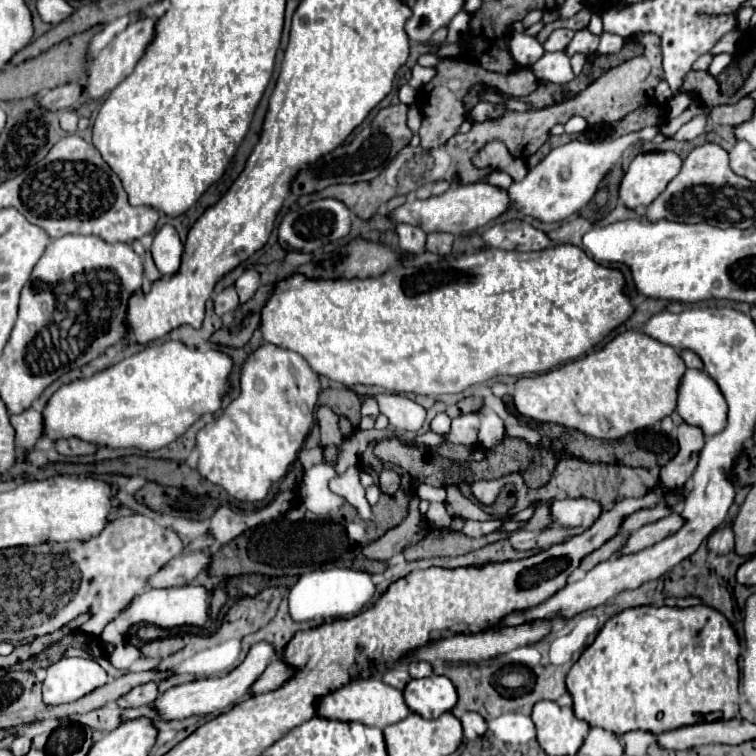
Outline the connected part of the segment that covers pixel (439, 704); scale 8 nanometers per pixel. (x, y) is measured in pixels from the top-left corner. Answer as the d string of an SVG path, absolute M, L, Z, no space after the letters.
M430 675L412 679L404 687L404 701L412 713L424 719L436 719L456 705L456 689L448 677Z

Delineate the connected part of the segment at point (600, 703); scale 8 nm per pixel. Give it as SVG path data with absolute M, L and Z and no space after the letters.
M642 605L642 607L632 607L632 609L624 609L622 613L610 617L604 627L600 629L600 633L596 635L594 643L588 645L584 649L584 653L580 655L580 659L572 665L572 669L566 675L566 687L574 699L574 715L578 719L584 719L588 725L592 727L602 727L606 731L612 733L626 733L626 731L650 731L654 735L664 733L664 731L672 731L684 725L694 725L700 723L700 717L704 719L706 715L714 715L720 719L732 719L738 713L738 657L740 657L740 643L738 637L730 625L730 621L716 609L708 607L708 605L696 605L696 607L652 607L652 605Z

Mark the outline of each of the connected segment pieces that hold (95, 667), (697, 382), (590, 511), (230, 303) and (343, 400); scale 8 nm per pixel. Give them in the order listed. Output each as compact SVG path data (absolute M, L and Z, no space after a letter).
M62 657L46 669L42 693L46 705L72 703L108 683L106 671L92 659Z
M688 369L678 389L678 413L684 423L700 427L706 437L726 427L728 407L716 381L700 369Z
M564 499L554 501L550 505L552 515L552 527L592 527L598 519L596 511L600 511L598 501L592 499Z
M228 287L228 289L224 289L222 293L218 293L216 297L214 297L214 311L216 311L216 315L224 315L224 313L228 313L228 311L234 311L236 307L238 307L238 293L236 293L236 289L234 287Z
M346 387L324 389L320 393L318 405L328 405L334 413L348 417L354 429L360 423L360 397L352 389L346 389Z

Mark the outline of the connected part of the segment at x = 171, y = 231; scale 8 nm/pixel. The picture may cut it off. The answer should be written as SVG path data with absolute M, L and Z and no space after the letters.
M164 225L154 235L152 257L154 257L154 263L156 263L158 271L164 277L172 277L172 275L178 273L180 261L182 261L182 251L184 251L184 247L182 247L180 237L178 237L178 233L172 225Z

